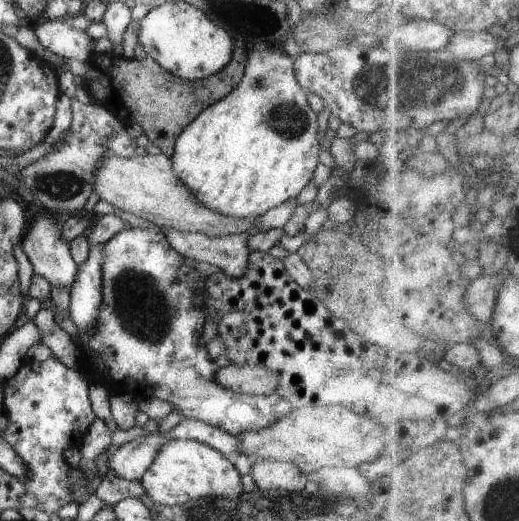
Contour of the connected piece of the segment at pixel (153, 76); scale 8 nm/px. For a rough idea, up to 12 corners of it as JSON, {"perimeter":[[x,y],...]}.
{"perimeter":[[246,49],[190,82],[142,60],[97,54],[86,101],[138,124],[164,156],[198,114],[238,86]]}

